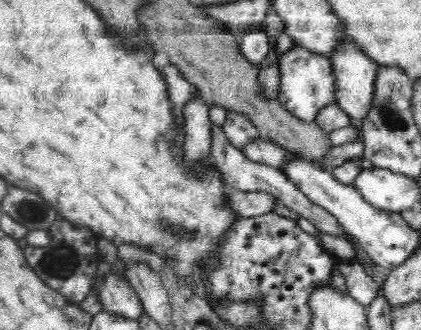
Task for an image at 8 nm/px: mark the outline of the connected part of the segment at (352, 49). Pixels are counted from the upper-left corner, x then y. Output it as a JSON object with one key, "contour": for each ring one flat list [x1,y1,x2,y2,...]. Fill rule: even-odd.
{"contour":[[349,35,340,36,337,45,329,56,332,65,332,75,335,78,335,103,359,124,372,102,375,89,375,78,379,64,364,55]]}

